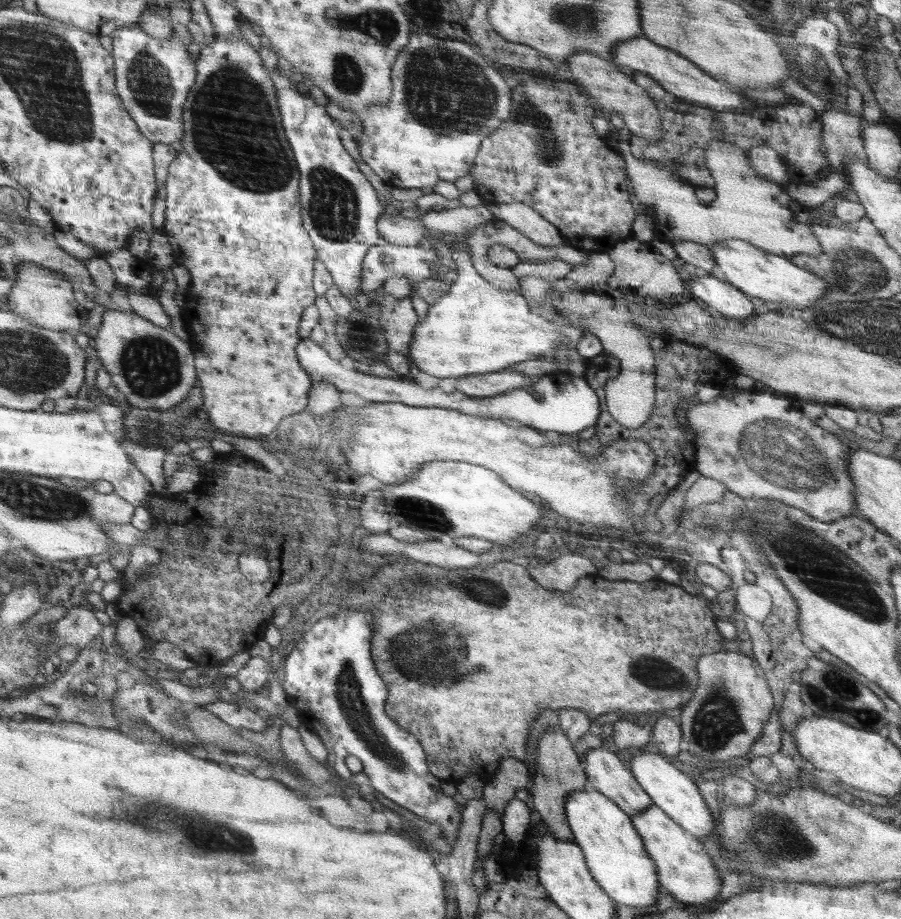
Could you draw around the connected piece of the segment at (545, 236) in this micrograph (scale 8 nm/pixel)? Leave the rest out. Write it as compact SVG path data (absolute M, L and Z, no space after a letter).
M514 201L508 204L487 203L486 205L496 219L508 223L537 245L560 247L564 244L559 228L531 205Z

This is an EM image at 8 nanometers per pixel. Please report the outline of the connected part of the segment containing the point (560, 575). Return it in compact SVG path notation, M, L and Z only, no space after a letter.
M568 551L543 565L532 563L527 569L543 588L559 592L573 590L580 577L597 572L590 559L578 553L568 554Z

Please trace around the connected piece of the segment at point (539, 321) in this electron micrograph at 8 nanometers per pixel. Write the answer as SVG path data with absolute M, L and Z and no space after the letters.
M449 241L452 245L452 259L456 263L458 278L450 285L448 293L442 295L429 306L426 320L416 324L414 336L408 348L408 356L416 363L420 371L436 377L460 378L466 375L484 375L509 368L512 364L524 361L550 357L556 348L572 348L576 350L578 342L584 336L585 327L568 320L559 307L551 302L538 302L525 298L520 290L506 291L492 285L485 277L476 271L474 262L465 245Z

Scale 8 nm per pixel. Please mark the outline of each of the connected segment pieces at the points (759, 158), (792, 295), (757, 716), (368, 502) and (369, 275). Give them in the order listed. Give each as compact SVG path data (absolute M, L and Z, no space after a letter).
M760 144L748 151L751 157L752 168L756 170L762 177L766 177L770 181L774 181L781 186L787 186L790 183L790 176L786 172L779 154L768 144Z
M730 239L712 244L716 265L726 277L727 282L750 298L756 297L769 302L789 302L790 306L800 310L810 310L818 300L827 295L827 281L808 269L800 268L787 257L777 256L756 248L744 240Z
M738 649L703 655L698 660L696 669L698 669L698 688L694 698L680 712L682 740L688 741L688 752L702 760L701 766L705 765L705 762L726 762L746 756L754 742L763 735L764 727L771 718L775 701L775 698L772 698L773 692L770 692L766 680L756 672L754 662L747 655L738 654Z
M381 489L371 490L366 494L359 508L360 522L371 533L386 533L389 528L390 514L387 501Z
M383 242L371 248L364 266L367 270L360 293L372 295L392 277L404 275L420 282L435 275L439 258L427 245L411 247Z

